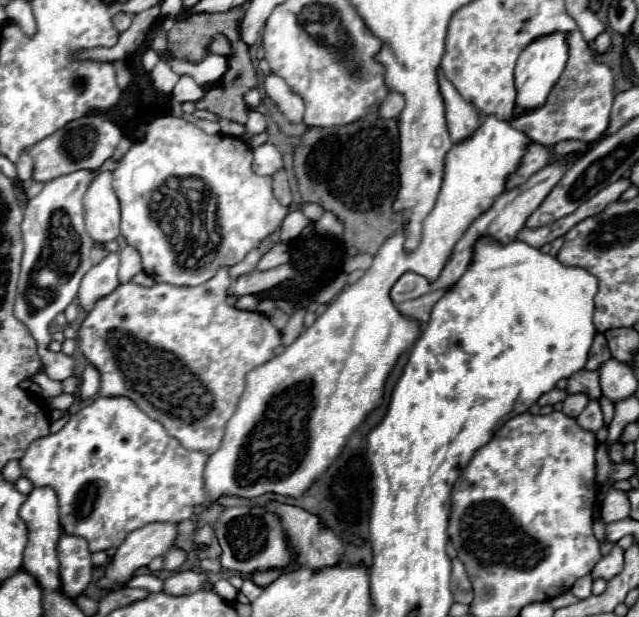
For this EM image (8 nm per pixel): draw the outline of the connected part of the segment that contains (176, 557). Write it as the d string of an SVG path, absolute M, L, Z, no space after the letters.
M170 549L166 555L164 555L164 569L166 571L176 571L186 559L186 553L180 551L180 549Z

